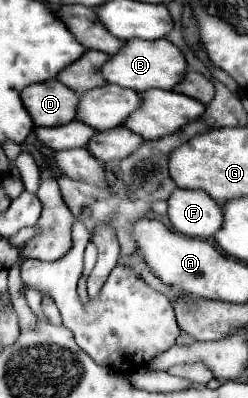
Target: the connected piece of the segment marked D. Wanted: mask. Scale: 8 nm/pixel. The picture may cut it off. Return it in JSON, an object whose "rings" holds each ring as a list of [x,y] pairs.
{"rings":[[[58,80],[32,84],[22,92],[22,100],[36,126],[62,126],[76,118],[78,94]]]}

